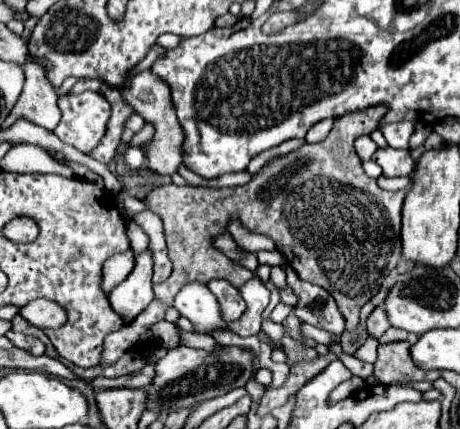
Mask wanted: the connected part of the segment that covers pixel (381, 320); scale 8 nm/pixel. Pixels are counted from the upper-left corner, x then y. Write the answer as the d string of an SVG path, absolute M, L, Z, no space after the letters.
M376 307L376 309L372 311L372 315L368 317L368 321L366 321L368 335L374 337L374 339L380 339L382 333L384 333L388 327L390 327L390 323L386 321L386 313L384 313L384 309L382 309L382 307Z

